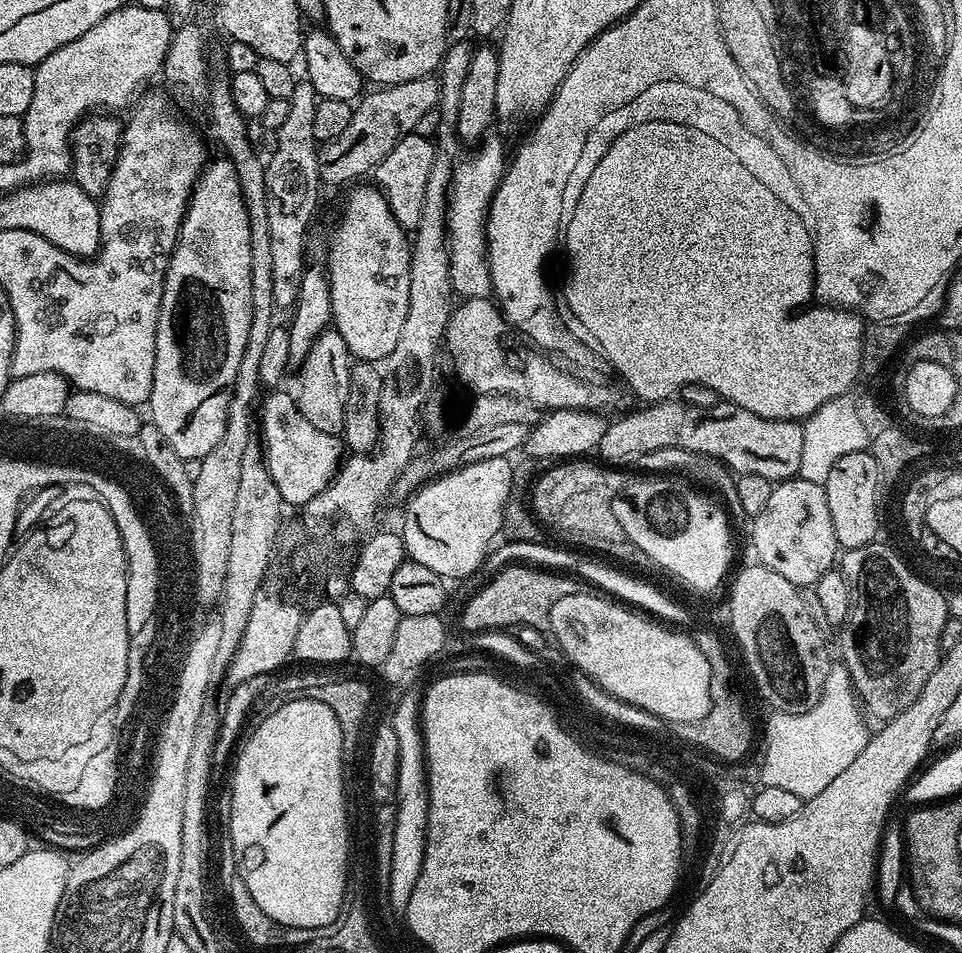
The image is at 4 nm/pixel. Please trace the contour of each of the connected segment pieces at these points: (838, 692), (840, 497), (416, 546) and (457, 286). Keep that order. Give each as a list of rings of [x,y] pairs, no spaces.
[[[842,662],[833,663],[822,698],[818,698],[813,708],[805,712],[771,713],[762,743],[765,754],[763,786],[782,786],[782,790],[798,794],[801,801],[822,794],[822,790],[826,790],[826,786],[830,786],[868,744],[860,712],[862,716],[848,668]]]
[[[868,450],[838,458],[830,469],[824,493],[830,506],[830,522],[834,522],[836,542],[841,549],[866,546],[877,539],[876,531],[880,528],[880,480],[881,470]]]
[[[507,456],[486,458],[482,462],[466,464],[463,468],[456,468],[452,472],[445,472],[427,481],[416,489],[409,499],[413,500],[409,502],[408,509],[404,512],[402,535],[407,559],[426,566],[426,570],[434,570],[434,574],[447,578],[449,581],[456,580],[459,576],[471,577],[479,573],[494,541],[500,535],[504,507],[511,489],[512,460]]]
[[[494,132],[487,134],[472,151],[472,154],[466,154],[457,161],[452,172],[447,208],[449,279],[452,280],[453,293],[460,298],[487,297],[492,287],[486,259],[488,210],[493,195],[503,180],[508,161],[507,153],[504,154],[504,144]]]

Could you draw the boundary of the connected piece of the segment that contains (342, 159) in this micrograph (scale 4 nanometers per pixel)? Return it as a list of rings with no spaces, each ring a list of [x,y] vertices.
[[[435,75],[414,78],[410,82],[377,87],[359,97],[352,109],[352,121],[338,138],[323,141],[318,148],[320,178],[325,185],[348,184],[375,173],[378,162],[394,150],[403,136],[416,130],[418,118],[433,111],[440,103],[440,82]]]

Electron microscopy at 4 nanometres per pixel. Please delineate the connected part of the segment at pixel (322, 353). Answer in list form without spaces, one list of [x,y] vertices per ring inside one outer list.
[[[327,328],[316,337],[299,369],[300,392],[297,391],[297,404],[303,417],[313,423],[323,433],[339,435],[344,429],[345,410],[349,392],[353,386],[352,356],[345,344],[345,339],[334,328]]]

